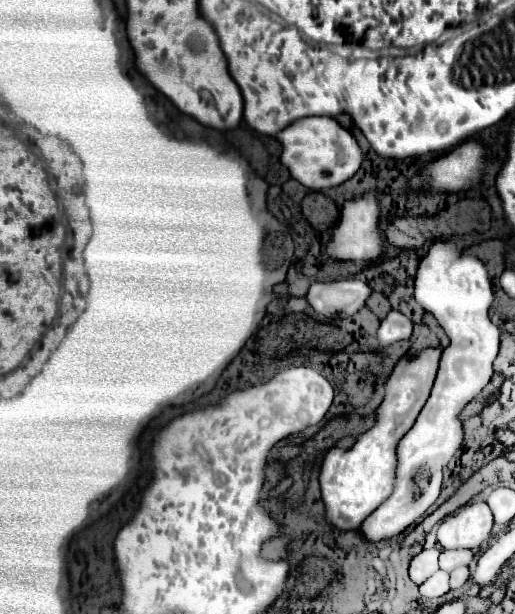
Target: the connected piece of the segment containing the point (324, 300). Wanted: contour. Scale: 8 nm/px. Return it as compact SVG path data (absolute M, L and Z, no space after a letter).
M338 279L328 283L312 283L306 293L306 301L326 319L334 315L338 319L350 319L362 309L370 293L372 289L360 279Z

